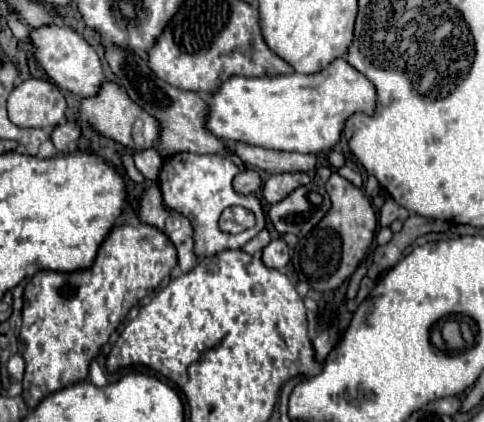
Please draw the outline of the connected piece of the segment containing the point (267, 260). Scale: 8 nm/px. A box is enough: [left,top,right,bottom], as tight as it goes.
[262,239,288,269]

